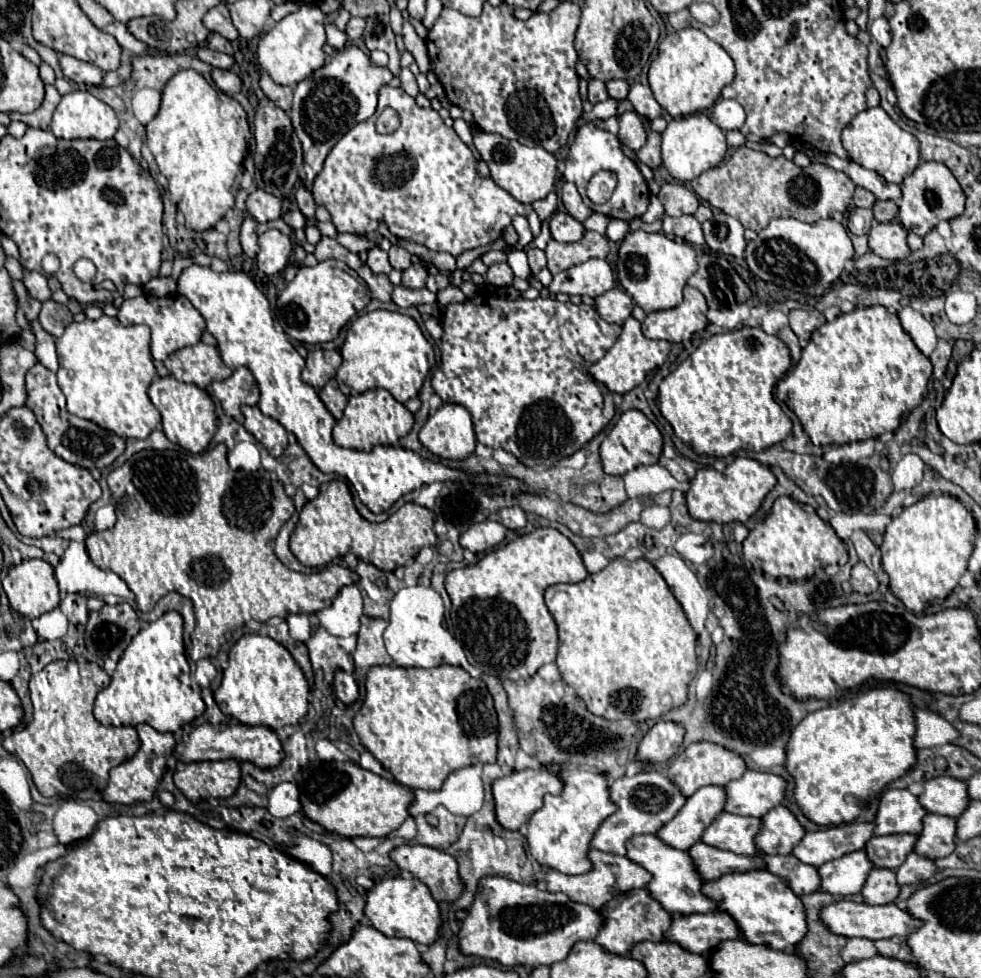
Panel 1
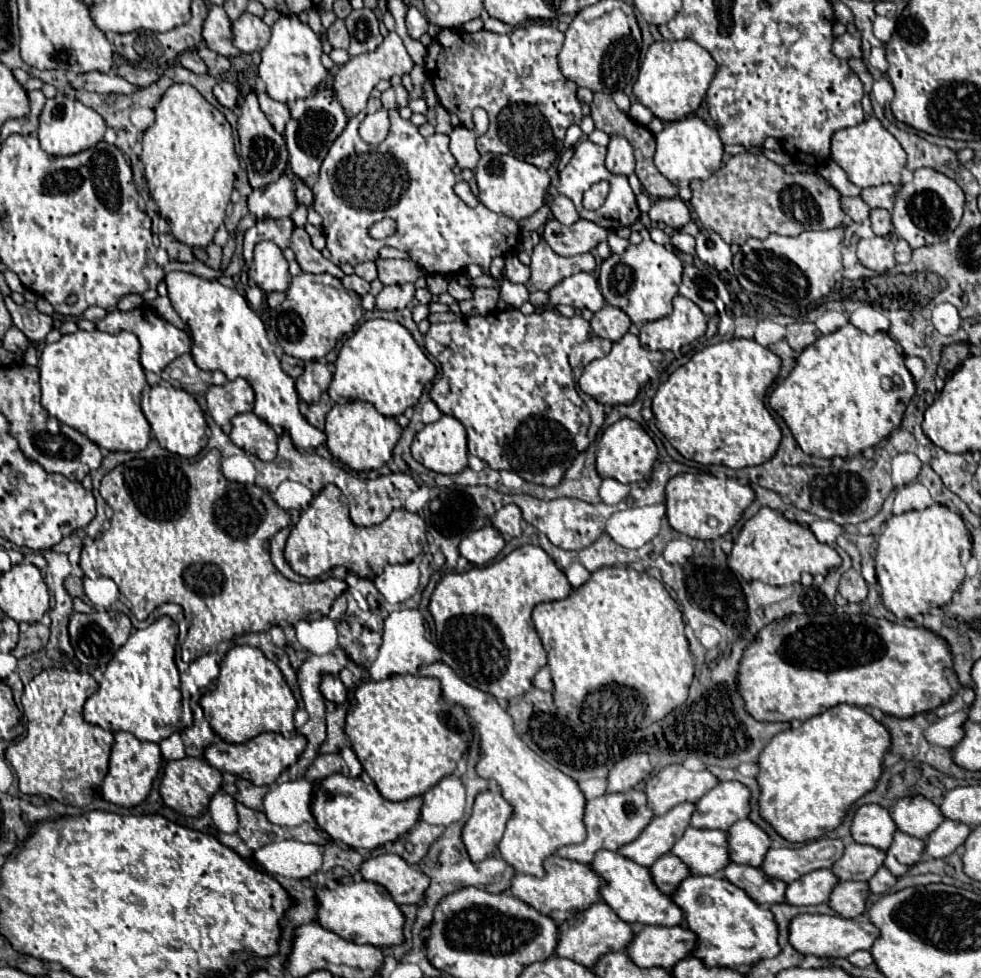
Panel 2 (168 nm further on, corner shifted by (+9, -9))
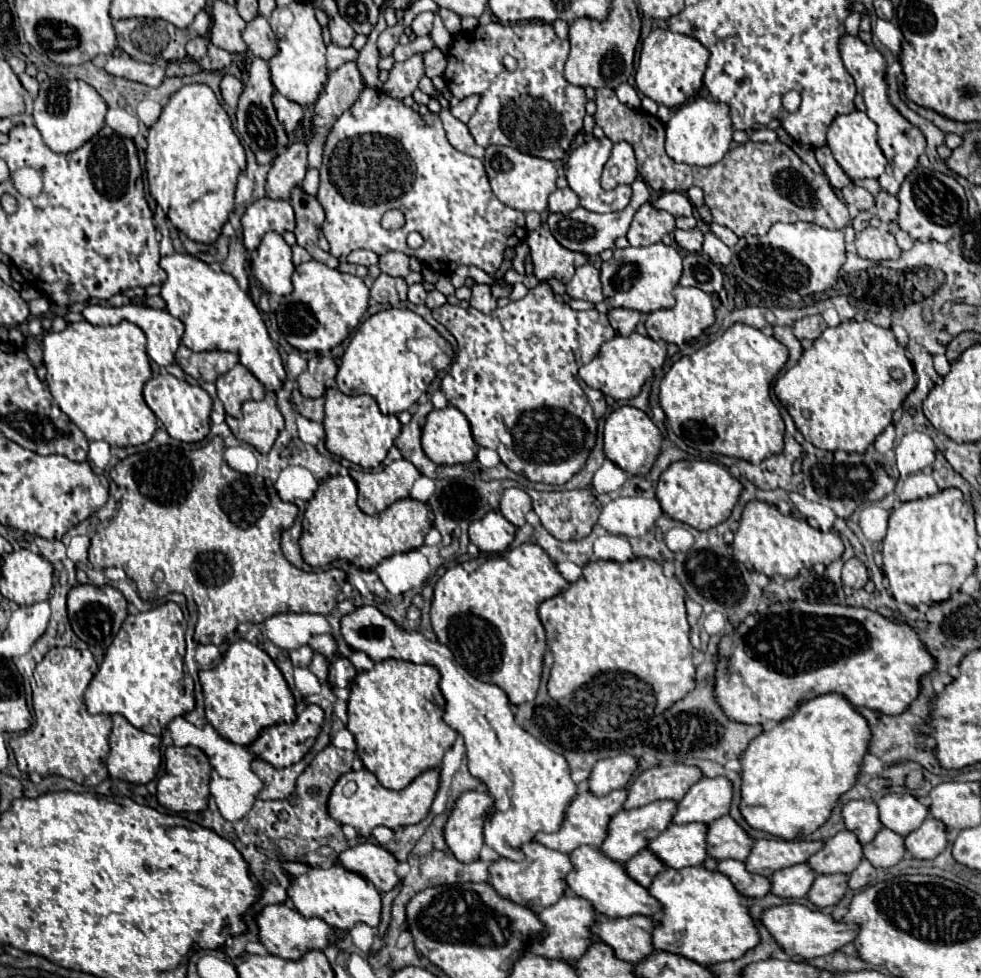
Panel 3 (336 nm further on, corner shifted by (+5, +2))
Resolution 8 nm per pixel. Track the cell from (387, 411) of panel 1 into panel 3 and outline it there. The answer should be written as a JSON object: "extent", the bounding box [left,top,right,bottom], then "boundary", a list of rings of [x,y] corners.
{"extent":[323,386,401,468],"boundary":[[[331,386],[325,394],[323,428],[325,446],[329,452],[363,468],[377,468],[385,460],[389,448],[393,446],[393,440],[399,436],[401,422],[393,414],[383,414],[373,396],[347,396],[339,392],[335,386]]]}

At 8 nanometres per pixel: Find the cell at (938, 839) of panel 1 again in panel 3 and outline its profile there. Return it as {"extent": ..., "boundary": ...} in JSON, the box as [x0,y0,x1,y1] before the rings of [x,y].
{"extent":[863,828,907,868],"boundary":[[[883,828],[869,844],[863,846],[865,858],[875,866],[875,868],[891,868],[899,860],[903,860],[907,848],[903,848],[905,836],[891,832],[889,828]]]}

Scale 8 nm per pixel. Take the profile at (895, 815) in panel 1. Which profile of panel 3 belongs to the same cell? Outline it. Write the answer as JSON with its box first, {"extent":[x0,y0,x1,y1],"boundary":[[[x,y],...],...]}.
{"extent":[843,800,883,844],"boundary":[[[869,800],[847,802],[843,808],[843,820],[847,830],[855,832],[861,844],[871,842],[883,828],[883,822],[879,820],[879,808],[875,802]]]}

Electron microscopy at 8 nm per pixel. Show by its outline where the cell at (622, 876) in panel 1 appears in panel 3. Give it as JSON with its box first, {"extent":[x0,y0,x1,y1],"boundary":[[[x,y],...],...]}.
{"extent":[489,842,571,912],"boundary":[[[529,842],[523,846],[527,858],[523,862],[513,862],[507,858],[499,858],[489,866],[489,884],[505,898],[539,912],[539,908],[547,908],[559,900],[567,892],[567,872],[571,872],[569,854],[545,848],[539,842]]]}

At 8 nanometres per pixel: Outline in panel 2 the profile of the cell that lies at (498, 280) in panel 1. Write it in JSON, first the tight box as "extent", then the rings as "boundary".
{"extent":[461,287,499,315],"boundary":[[[475,287],[473,297],[469,301],[461,301],[461,313],[463,315],[487,315],[493,309],[497,309],[499,301],[499,289],[487,289],[487,287]]]}

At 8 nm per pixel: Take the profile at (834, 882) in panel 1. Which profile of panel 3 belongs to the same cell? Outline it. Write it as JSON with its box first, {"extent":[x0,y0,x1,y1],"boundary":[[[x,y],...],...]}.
{"extent":[771,864,815,898],"boundary":[[[795,864],[771,876],[773,882],[771,892],[781,898],[803,898],[811,890],[813,880],[815,872],[811,872],[809,864]]]}

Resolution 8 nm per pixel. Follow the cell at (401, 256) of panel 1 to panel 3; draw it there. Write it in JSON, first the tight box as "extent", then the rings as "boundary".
{"extent":[379,252,411,276],"boundary":[[[387,252],[383,256],[379,256],[379,268],[381,272],[389,274],[389,276],[407,276],[411,272],[409,268],[409,256],[403,252]]]}

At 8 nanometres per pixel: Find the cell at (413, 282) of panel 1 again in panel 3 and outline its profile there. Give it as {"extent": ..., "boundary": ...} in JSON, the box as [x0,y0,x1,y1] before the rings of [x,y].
{"extent":[371,274,407,304],"boundary":[[[381,274],[373,288],[371,288],[371,298],[375,302],[383,304],[393,304],[393,302],[405,302],[407,300],[407,282],[403,278],[393,278],[387,274]]]}

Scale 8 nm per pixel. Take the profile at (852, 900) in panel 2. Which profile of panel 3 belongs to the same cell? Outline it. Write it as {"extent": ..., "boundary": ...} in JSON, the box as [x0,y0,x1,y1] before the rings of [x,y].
{"extent":[809,874,847,906],"boundary":[[[847,874],[817,876],[811,886],[809,900],[817,906],[835,906],[847,892]]]}

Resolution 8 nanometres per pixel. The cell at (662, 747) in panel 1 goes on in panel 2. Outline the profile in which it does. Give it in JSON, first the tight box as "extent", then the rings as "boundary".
{"extent":[607,755,651,793],"boundary":[[[631,755],[613,765],[607,775],[607,793],[623,793],[633,789],[651,773],[651,763],[647,755]]]}

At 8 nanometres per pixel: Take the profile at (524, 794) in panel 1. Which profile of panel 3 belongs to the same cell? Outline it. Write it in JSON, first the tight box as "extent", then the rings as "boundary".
{"extent":[445,792,495,862],"boundary":[[[465,792],[445,824],[447,846],[461,862],[473,862],[483,848],[483,820],[487,820],[495,800],[489,792]]]}

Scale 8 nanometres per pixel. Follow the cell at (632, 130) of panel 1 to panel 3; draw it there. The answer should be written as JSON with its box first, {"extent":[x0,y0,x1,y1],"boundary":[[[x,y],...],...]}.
{"extent":[601,140,637,190],"boundary":[[[621,140],[613,146],[613,152],[611,152],[611,156],[603,168],[601,188],[613,190],[619,184],[631,184],[635,178],[637,178],[635,152],[633,152],[631,144]]]}

